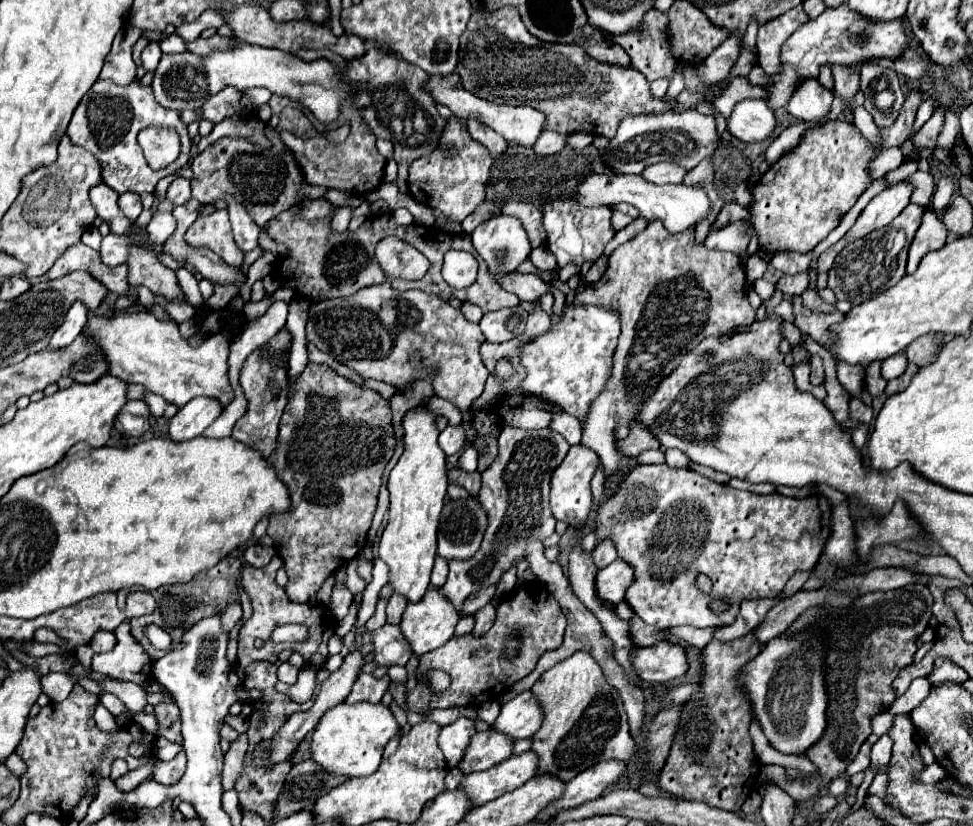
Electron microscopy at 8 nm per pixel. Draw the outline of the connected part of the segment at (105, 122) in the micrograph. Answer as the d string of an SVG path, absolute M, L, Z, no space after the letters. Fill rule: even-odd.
M97 80L91 86L91 90L83 96L83 100L79 102L79 106L69 122L67 136L71 138L71 142L83 146L99 160L103 182L107 186L111 186L113 190L117 190L119 194L153 192L155 184L163 176L173 174L177 168L187 164L189 148L191 148L191 138L187 136L187 124L181 122L179 112L159 106L153 98L151 86L141 86L137 80L131 82L129 86L117 86L111 80ZM147 126L173 128L181 138L179 158L171 166L157 170L157 172L147 166L147 160L143 158L143 152L139 150L139 142L137 142L137 134L141 130L145 130Z

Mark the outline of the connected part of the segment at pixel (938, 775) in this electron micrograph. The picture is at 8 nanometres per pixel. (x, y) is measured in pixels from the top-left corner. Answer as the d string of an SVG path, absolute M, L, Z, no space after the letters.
M937 762L925 766L923 774L919 774L919 778L923 778L923 782L927 782L927 784L935 784L937 780L943 780L945 776L947 776L947 772Z

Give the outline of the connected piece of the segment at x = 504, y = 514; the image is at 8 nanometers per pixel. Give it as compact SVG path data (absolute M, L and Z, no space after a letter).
M505 426L499 434L499 456L481 474L483 490L479 492L479 504L487 514L487 530L481 548L463 562L449 562L449 578L443 584L443 594L453 602L455 610L461 608L463 600L481 588L493 586L501 576L527 554L527 542L545 542L555 534L557 520L549 508L551 474L563 462L569 452L569 442L555 430L523 430Z

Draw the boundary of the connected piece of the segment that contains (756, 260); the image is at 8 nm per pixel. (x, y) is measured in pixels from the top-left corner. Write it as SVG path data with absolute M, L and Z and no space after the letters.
M755 254L755 256L751 256L751 258L749 258L747 262L745 262L745 270L747 270L747 280L749 280L749 282L753 282L753 280L761 278L761 276L765 274L767 266L769 266L769 262L767 262L767 260L759 258L757 254Z

